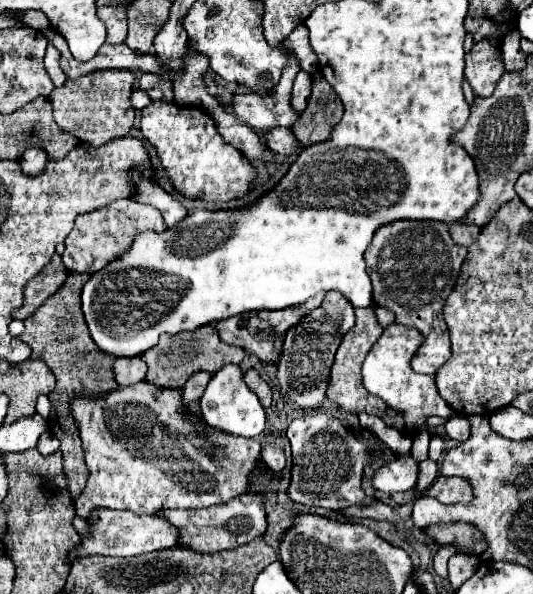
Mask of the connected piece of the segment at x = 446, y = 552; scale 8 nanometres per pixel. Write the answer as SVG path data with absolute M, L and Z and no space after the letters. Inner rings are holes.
M441 546L441 550L435 554L435 558L433 558L433 566L435 566L435 572L439 574L439 576L447 576L447 560L455 554L457 550L453 548L453 546Z

